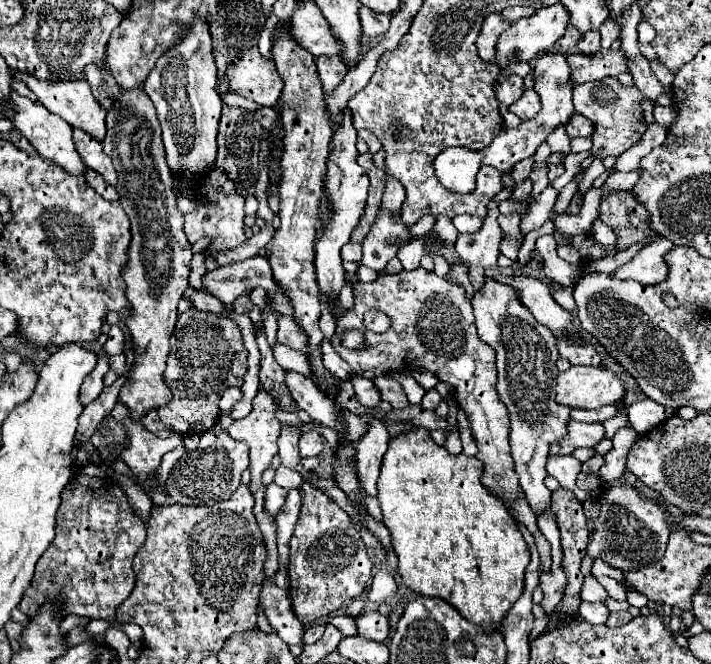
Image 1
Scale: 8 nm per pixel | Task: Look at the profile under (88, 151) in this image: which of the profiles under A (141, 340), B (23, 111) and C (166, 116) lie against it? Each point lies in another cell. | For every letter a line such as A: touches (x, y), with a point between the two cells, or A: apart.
A: touches (111, 162)
B: touches (77, 150)
C: apart

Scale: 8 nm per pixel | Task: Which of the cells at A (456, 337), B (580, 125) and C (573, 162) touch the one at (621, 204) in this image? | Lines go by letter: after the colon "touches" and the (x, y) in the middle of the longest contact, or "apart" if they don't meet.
A: apart
B: apart
C: apart

